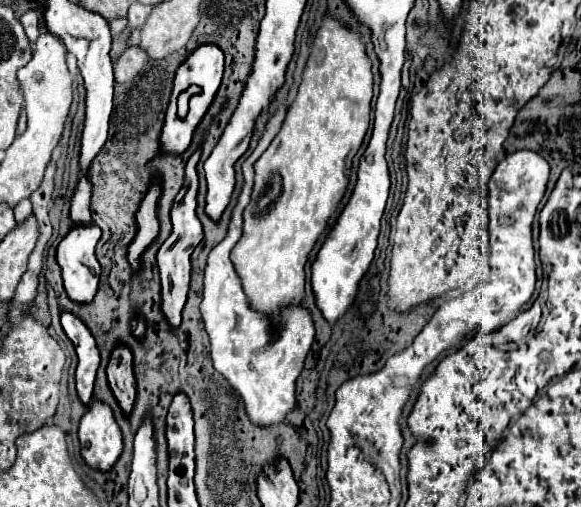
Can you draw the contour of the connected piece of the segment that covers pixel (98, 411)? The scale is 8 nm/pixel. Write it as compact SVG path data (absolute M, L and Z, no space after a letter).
M94 399L90 405L88 405L88 411L84 413L84 417L80 419L80 431L78 431L78 437L80 437L80 445L82 445L82 457L84 461L90 465L90 467L96 467L96 469L102 469L102 471L108 471L112 469L112 465L116 463L116 459L120 457L122 453L122 431L114 419L114 413L112 413L112 407L100 399Z

